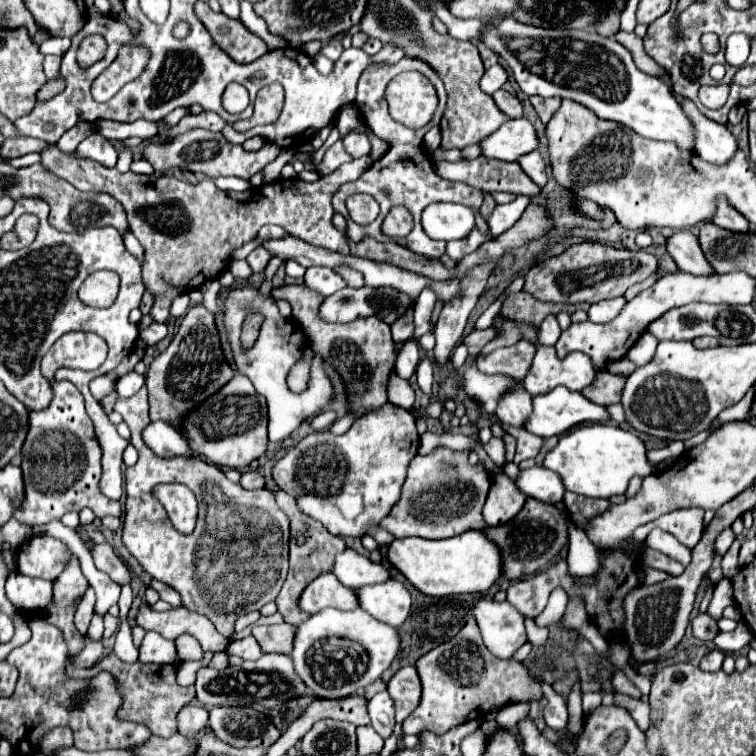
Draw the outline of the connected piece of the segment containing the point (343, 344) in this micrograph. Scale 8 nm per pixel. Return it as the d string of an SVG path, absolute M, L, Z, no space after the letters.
M283 285L281 289L275 289L273 295L277 299L285 299L291 303L293 317L297 319L303 333L307 335L311 349L319 353L321 359L325 359L329 365L333 365L335 371L341 375L345 383L349 413L357 413L363 417L387 403L385 383L391 369L395 367L395 343L391 339L389 325L381 321L381 317L373 315L345 325L327 325L317 315L323 297L309 291L305 285Z

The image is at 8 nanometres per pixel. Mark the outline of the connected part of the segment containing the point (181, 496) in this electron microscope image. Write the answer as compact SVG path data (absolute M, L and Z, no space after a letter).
M165 483L153 489L153 495L165 507L171 523L183 535L191 535L197 521L197 499L191 489L181 483Z

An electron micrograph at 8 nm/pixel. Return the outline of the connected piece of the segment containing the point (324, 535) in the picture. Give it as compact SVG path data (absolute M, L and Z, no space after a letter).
M275 491L275 501L281 509L285 509L285 513L289 515L291 519L291 551L289 551L289 575L287 575L287 581L279 593L279 597L275 599L277 603L277 611L283 615L283 619L291 625L299 625L301 621L307 621L309 619L309 613L305 613L301 607L299 607L299 597L303 593L303 587L309 585L309 581L317 579L321 573L327 573L333 569L333 561L335 561L335 555L337 553L343 553L347 549L343 537L337 537L337 535L329 535L327 529L311 519L311 517L305 517L305 513L301 513L301 509L297 509L297 499L291 497L289 493L285 491Z

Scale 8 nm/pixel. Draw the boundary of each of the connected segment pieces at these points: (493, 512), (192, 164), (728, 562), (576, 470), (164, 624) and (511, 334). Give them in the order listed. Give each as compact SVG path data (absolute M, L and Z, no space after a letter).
M495 475L487 503L483 507L487 527L505 525L505 521L511 521L513 515L523 509L525 501L525 493L521 493L517 485L513 485L513 479L509 479L507 475Z
M191 129L179 137L173 137L171 141L151 141L145 149L143 149L143 159L149 161L153 165L155 171L165 171L171 167L179 167L179 169L187 169L187 171L201 171L209 177L243 177L243 179L251 179L257 171L261 171L265 165L269 165L277 155L281 153L279 145L273 143L265 143L259 151L245 151L241 145L229 143L221 133L213 133L207 129Z
M735 539L733 545L731 545L731 549L723 555L721 567L723 567L723 575L725 575L725 577L733 577L733 575L739 571L739 563L737 563L739 547L741 547L741 543L739 543L739 539Z
M593 423L593 425L581 425L571 429L567 435L559 437L559 443L553 451L547 453L543 467L555 471L561 475L565 489L585 495L585 497L613 497L613 495L625 495L627 485L631 481L631 477L639 475L641 479L647 477L649 473L657 471L657 465L649 461L647 457L647 447L645 443L631 431L621 429L621 427L611 427L611 425L601 425L601 423Z
M141 607L137 613L137 625L143 627L145 631L157 631L165 639L177 639L179 635L187 633L201 643L203 651L211 651L211 653L225 651L229 643L227 637L215 631L213 623L207 617L199 613L191 613L185 607L163 611L163 613L149 611L149 607Z
M501 315L495 317L495 323L493 323L493 325L497 325L497 327L501 329L501 335L499 335L497 339L493 339L491 343L487 343L479 355L491 353L491 351L497 349L497 347L515 345L515 343L521 341L521 339L527 339L527 341L531 341L531 343L537 345L537 329L531 327L531 325L517 325L517 323L513 323L513 321L503 321Z

